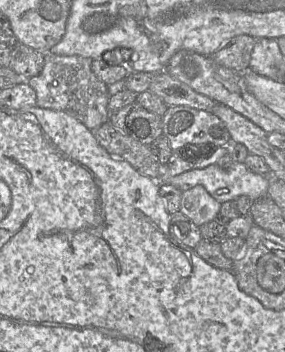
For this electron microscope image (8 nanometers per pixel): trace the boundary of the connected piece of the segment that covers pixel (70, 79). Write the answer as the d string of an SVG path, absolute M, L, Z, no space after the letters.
M45 53L45 63L41 73L26 79L28 85L36 91L37 106L68 113L89 130L95 130L109 121L108 86L93 73L92 61L90 58L78 55L61 56Z

